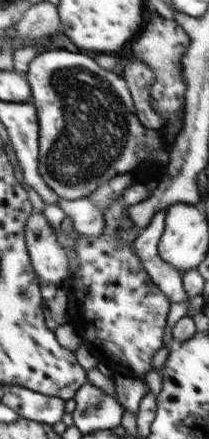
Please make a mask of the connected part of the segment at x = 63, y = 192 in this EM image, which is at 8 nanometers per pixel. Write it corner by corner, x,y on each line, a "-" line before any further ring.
47,51
47,53
38,53
29,63
27,79
39,122
39,173
45,180
45,183
48,183
48,186
53,189
61,199
73,201
88,196
93,193
97,187
108,182
111,178
118,178
119,175
135,169
138,163
152,152
153,155
157,155
157,157
163,161
161,162
163,165
165,165
165,163
171,163
169,152
167,152
167,148
164,147
162,138
160,137
162,133
160,131
149,130
140,122
139,111
137,111
135,100
131,99
131,95
129,95
130,89
127,89
128,85
125,85
126,81
123,81
123,79
121,79
119,75
115,75
115,73
109,73
109,71
101,69
91,57
81,55
81,53
71,53
71,51

